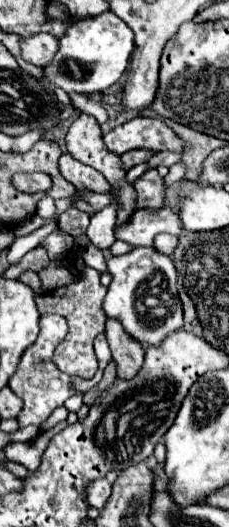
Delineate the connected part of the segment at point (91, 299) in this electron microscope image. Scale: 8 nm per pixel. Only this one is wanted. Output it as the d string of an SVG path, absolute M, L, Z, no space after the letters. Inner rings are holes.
M83 267L73 283L47 291L43 295L35 295L35 303L37 303L37 309L41 315L57 313L67 319L67 327L69 327L67 337L57 345L57 349L53 353L55 367L59 367L59 371L63 371L67 375L77 375L83 379L91 379L97 371L93 339L95 339L95 335L105 331L105 313L103 313L101 305L103 305L103 297L107 293L107 289L101 285L99 277L101 275L95 269Z

